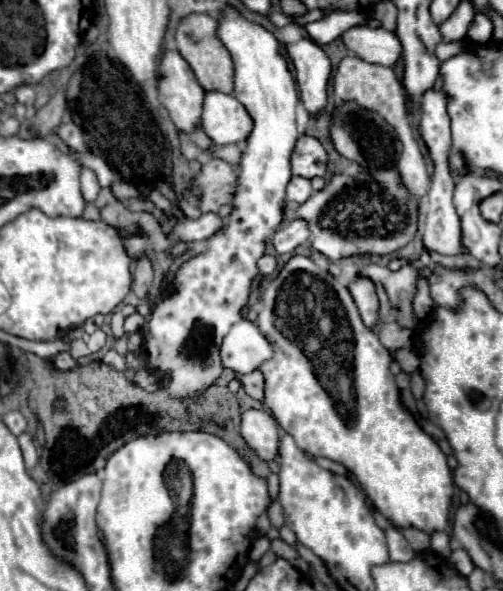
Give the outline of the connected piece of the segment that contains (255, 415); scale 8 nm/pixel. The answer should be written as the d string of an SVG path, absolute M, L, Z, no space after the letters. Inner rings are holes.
M256 408L244 410L240 434L262 460L270 462L278 456L278 424L266 410Z

